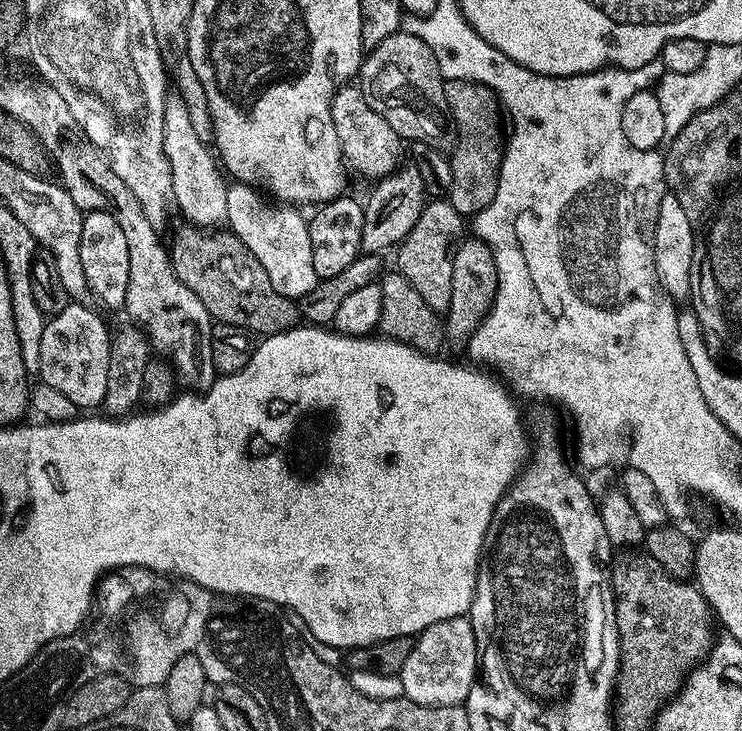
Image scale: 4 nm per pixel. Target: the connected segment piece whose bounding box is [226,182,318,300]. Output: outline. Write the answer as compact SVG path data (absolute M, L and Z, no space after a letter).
M239 182L229 185L226 200L227 218L231 233L235 234L258 262L264 266L272 281L275 295L299 300L310 292L318 282L314 274L314 264L311 257L308 223L297 213L297 209L270 203L257 189Z

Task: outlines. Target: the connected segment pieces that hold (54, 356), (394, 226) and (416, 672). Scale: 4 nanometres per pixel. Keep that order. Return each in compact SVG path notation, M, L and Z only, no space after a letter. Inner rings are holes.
M69 302L66 310L51 317L42 330L39 379L46 386L54 386L59 393L66 394L76 410L99 409L106 394L106 374L110 374L112 338L110 328L108 332L103 318L94 309Z
M402 166L375 185L364 204L362 222L361 253L384 254L395 249L414 230L418 214L422 214L426 203L426 193L422 186L422 174L414 166Z
M433 626L415 637L410 658L402 666L399 687L407 699L422 706L463 705L478 684L478 653L474 630L470 626Z

